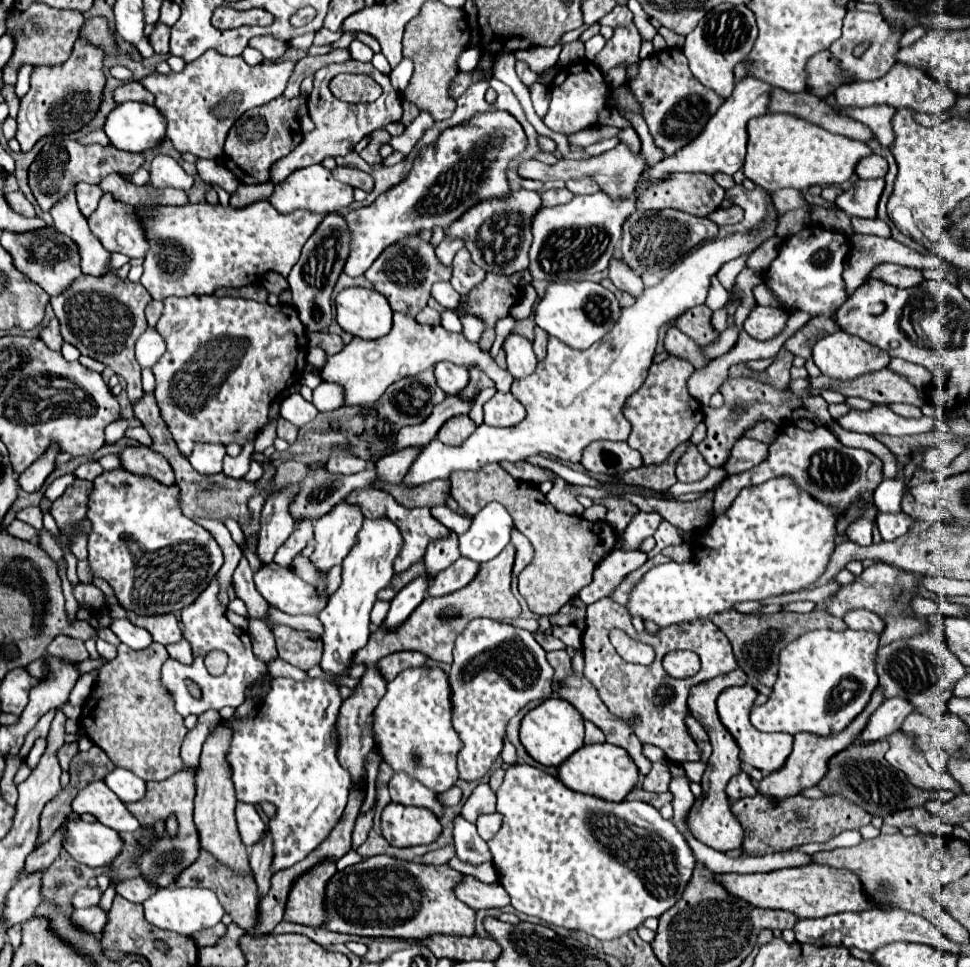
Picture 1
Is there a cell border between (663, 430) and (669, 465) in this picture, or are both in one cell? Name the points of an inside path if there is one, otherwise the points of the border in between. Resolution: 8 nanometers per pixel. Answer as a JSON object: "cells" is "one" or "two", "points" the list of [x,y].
{"cells":"two","points":[[643,465],[661,465],[670,456],[670,453],[673,453],[674,449],[678,448],[678,445],[690,440]]}

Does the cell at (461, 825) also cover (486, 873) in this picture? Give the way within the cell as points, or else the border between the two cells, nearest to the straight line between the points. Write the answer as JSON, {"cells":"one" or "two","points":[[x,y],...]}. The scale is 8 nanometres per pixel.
{"cells":"two","points":[[457,856],[458,859],[460,859],[460,861],[465,861],[466,863],[471,863],[472,865],[481,865],[482,863],[491,862]]}

